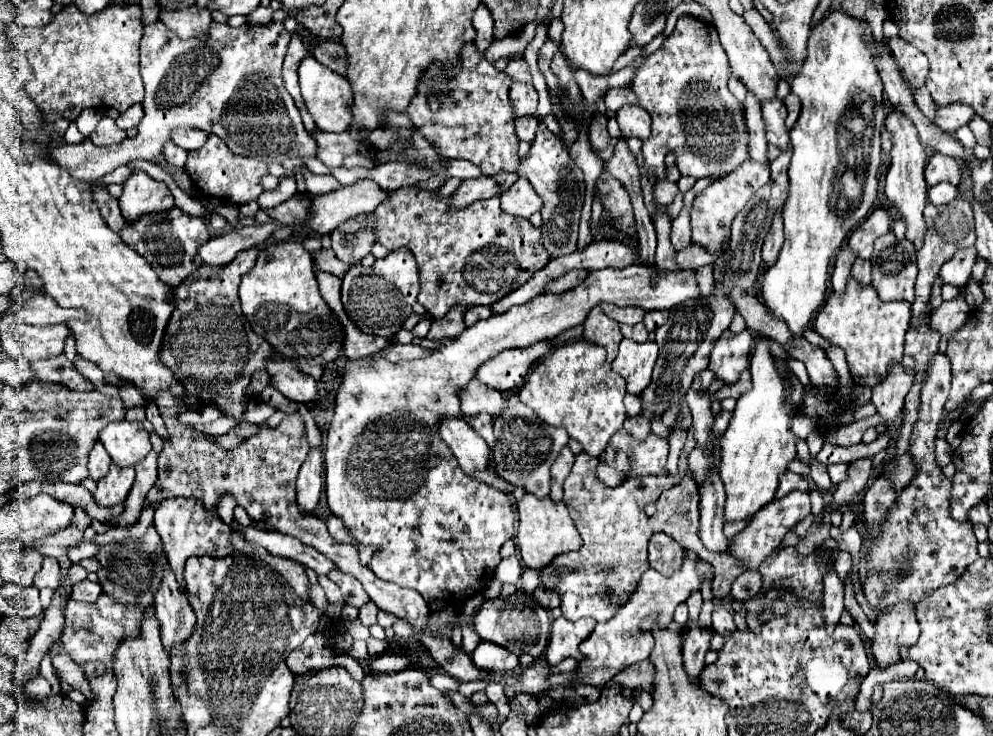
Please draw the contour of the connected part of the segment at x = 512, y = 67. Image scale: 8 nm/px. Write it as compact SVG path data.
M511 59L507 65L507 75L511 75L513 81L523 81L523 83L531 83L531 73L529 73L529 65L525 63L525 59Z

